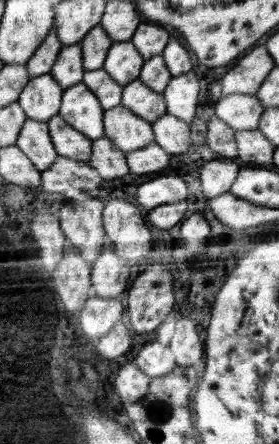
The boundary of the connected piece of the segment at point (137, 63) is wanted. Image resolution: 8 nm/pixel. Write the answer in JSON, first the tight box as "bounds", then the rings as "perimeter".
{"bounds":[103,41,144,85],"perimeter":[[[130,41],[114,43],[109,50],[103,69],[119,85],[127,85],[138,79],[144,59]]]}

